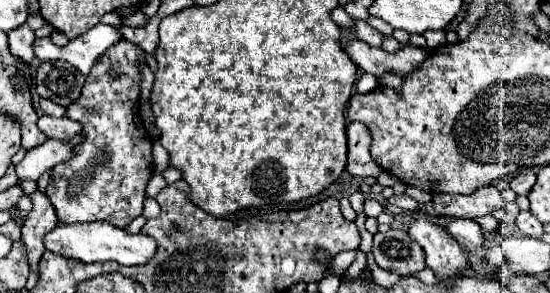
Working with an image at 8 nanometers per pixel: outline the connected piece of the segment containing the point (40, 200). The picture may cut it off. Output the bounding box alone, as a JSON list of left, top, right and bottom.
[21,190,57,270]

